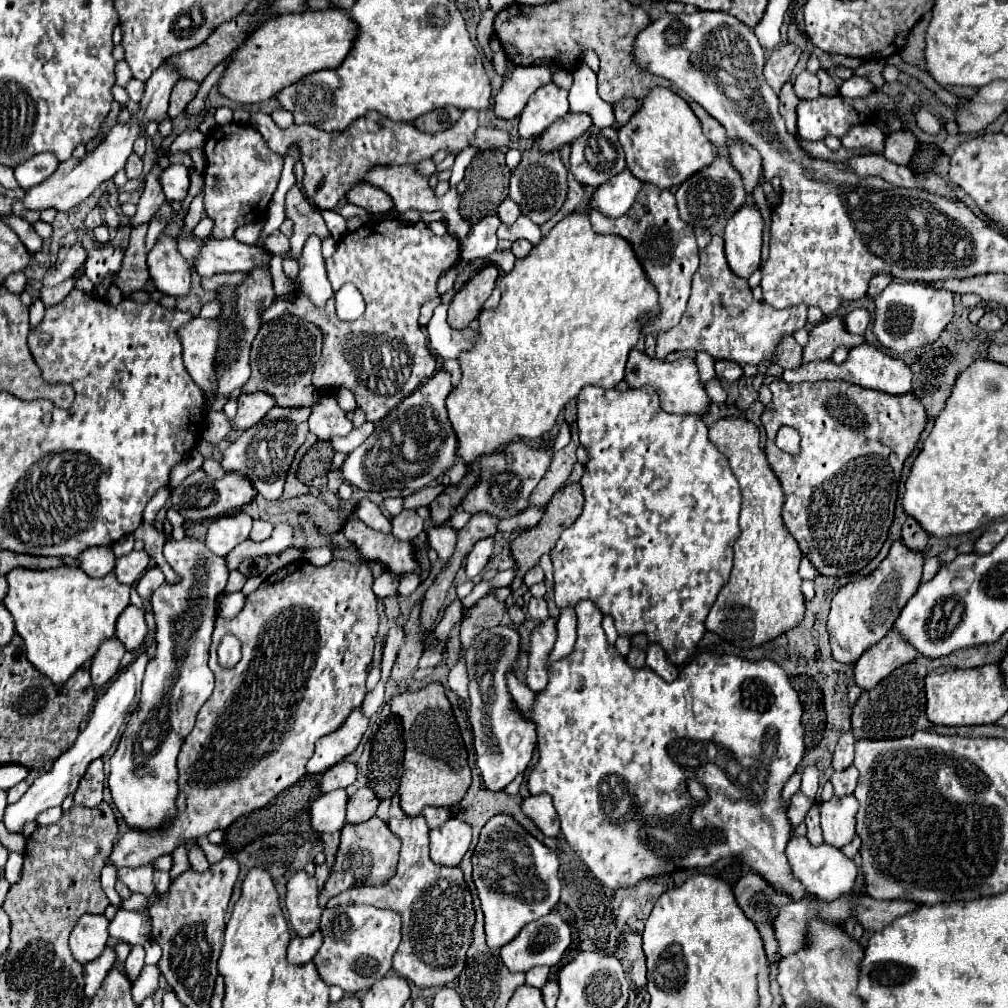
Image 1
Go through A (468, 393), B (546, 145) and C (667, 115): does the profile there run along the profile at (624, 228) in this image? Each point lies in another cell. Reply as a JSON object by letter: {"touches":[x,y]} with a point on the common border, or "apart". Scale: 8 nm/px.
{"A":{"touches":[639,265]},"B":"apart","C":{"touches":[659,186]}}

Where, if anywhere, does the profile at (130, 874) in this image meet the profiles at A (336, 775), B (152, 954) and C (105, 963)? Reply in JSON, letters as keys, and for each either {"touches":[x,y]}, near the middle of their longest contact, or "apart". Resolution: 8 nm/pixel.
{"A":"apart","B":"apart","C":"apart"}

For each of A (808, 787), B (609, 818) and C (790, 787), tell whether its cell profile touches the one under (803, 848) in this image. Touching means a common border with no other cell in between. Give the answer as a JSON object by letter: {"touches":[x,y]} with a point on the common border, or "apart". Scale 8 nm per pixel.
{"A":"apart","B":{"touches":[792,869]},"C":"apart"}

